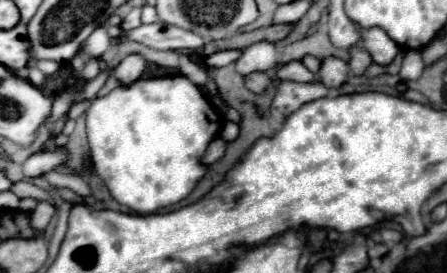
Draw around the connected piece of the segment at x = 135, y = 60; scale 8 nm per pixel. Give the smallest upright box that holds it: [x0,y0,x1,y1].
[113,55,145,87]

